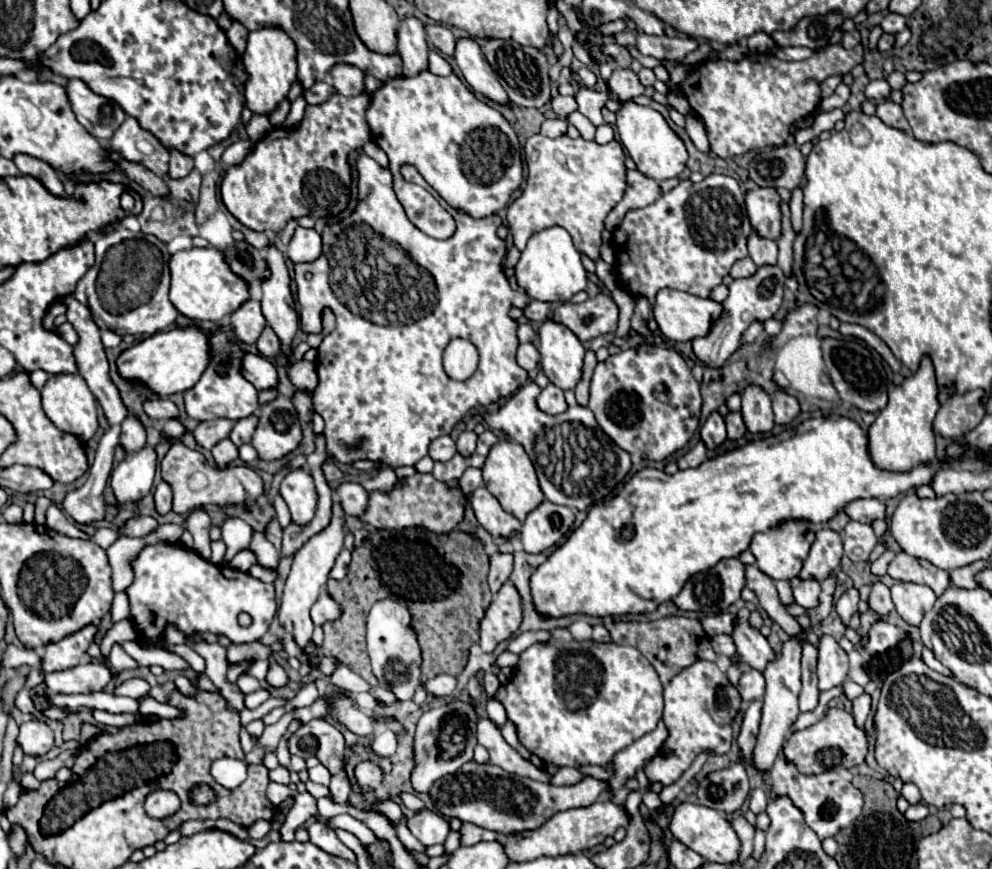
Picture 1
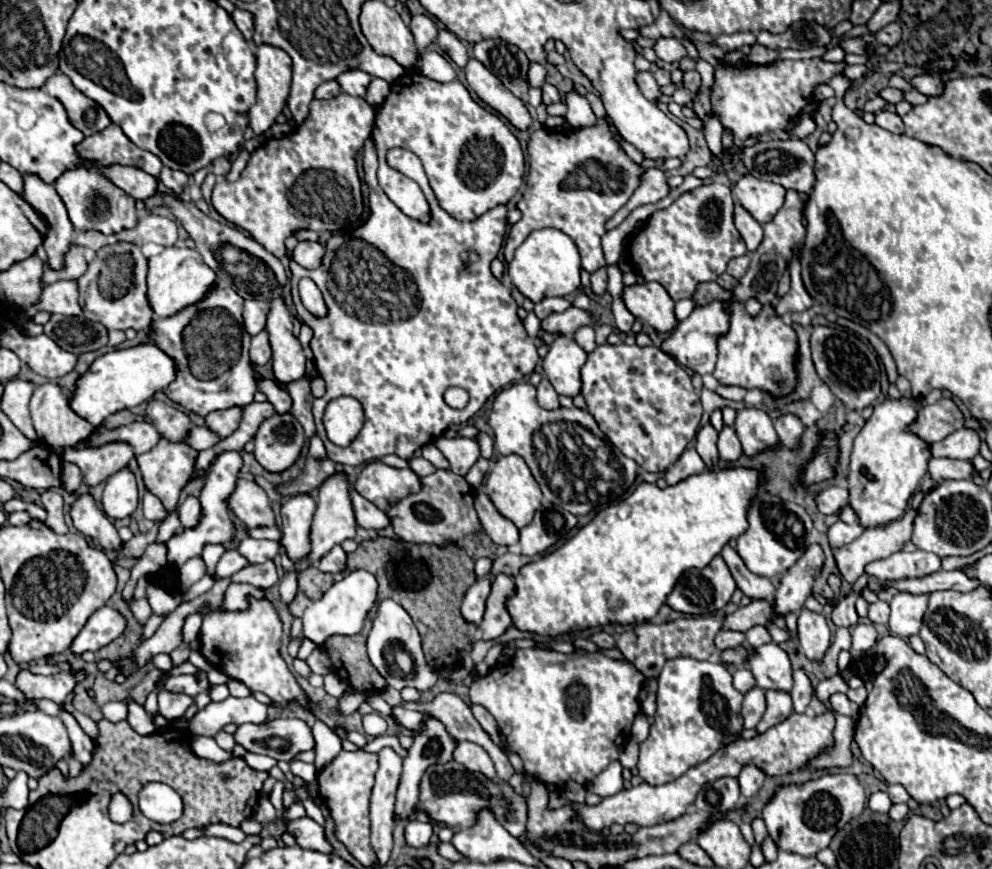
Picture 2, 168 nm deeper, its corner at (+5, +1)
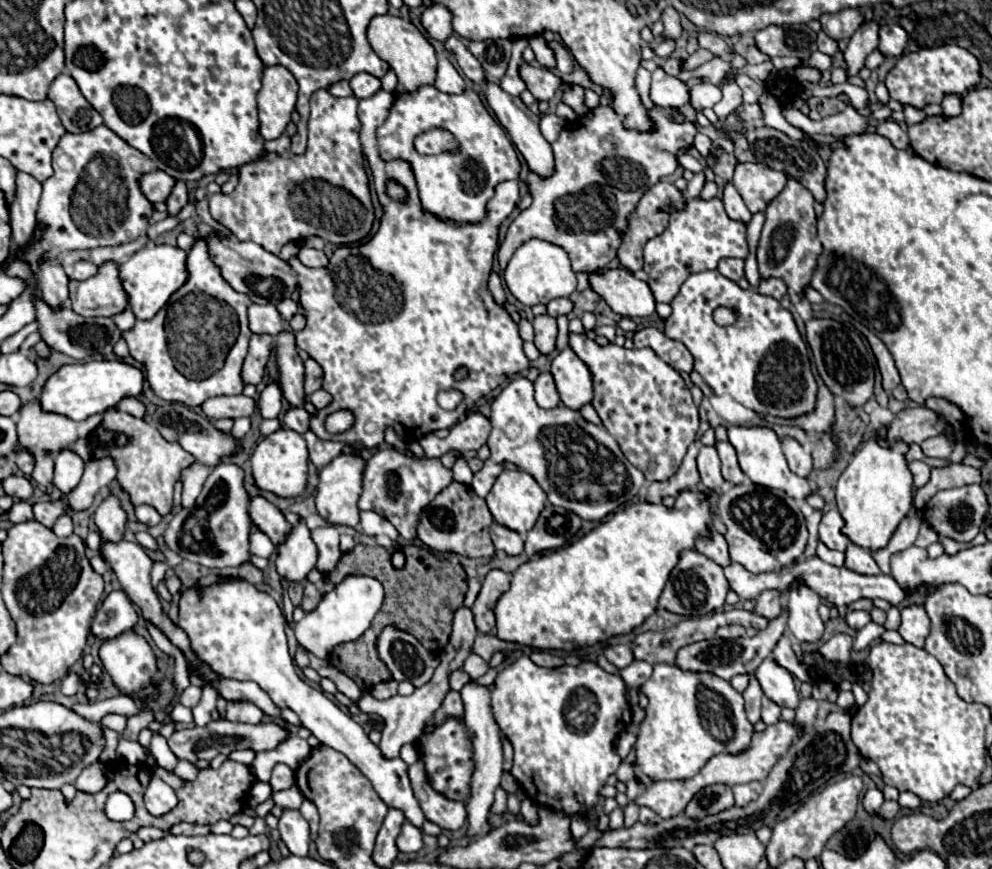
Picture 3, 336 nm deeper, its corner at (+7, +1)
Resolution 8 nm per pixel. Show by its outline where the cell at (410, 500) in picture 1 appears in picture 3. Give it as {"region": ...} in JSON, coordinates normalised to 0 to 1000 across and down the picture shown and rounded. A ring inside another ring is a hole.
{"region":[[[456,554],[448,565],[440,570],[440,574],[423,590],[423,600],[419,606],[421,620],[442,636],[464,636],[470,641],[496,641],[500,636],[492,606],[496,602],[496,590],[488,574],[484,574],[476,560]]]}

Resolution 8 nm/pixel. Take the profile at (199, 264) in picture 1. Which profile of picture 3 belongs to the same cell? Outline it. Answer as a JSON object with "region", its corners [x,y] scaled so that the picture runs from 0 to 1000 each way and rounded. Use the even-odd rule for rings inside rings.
{"region":[[[151,280],[121,305],[123,328],[131,342],[131,356],[135,358],[137,367],[153,367],[169,349],[171,339],[190,323],[188,296],[190,291],[181,284]]]}

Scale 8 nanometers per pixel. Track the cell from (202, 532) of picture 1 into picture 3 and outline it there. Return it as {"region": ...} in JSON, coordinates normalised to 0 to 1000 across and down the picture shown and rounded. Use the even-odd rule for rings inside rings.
{"region":[[[196,533],[194,537],[190,537],[188,542],[183,542],[183,583],[194,583],[194,579],[198,577],[208,549],[212,547],[212,537],[206,537],[202,533]]]}

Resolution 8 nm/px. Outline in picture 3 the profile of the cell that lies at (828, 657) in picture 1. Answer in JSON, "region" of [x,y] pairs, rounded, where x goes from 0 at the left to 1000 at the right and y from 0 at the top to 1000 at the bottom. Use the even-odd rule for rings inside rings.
{"region":[[[800,673],[794,680],[794,694],[792,694],[796,703],[794,722],[804,738],[823,740],[829,735],[831,715],[825,708],[827,692],[829,689],[819,678],[808,675],[808,673]]]}

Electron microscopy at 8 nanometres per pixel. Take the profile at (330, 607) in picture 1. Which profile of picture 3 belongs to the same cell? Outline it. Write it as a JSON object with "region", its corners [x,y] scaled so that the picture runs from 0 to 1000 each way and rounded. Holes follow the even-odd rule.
{"region":[[[351,662],[335,680],[331,680],[321,699],[306,708],[306,745],[323,758],[329,758],[331,751],[349,738],[359,738],[375,717],[387,689],[385,673],[371,662]]]}

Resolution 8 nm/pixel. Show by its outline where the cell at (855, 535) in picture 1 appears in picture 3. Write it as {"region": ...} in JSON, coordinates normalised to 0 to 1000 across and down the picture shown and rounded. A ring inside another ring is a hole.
{"region":[[[845,586],[833,588],[829,595],[829,602],[827,602],[827,623],[835,632],[853,634],[853,629],[857,627],[857,620],[849,613],[849,606],[851,606],[851,597],[849,597],[847,588]]]}

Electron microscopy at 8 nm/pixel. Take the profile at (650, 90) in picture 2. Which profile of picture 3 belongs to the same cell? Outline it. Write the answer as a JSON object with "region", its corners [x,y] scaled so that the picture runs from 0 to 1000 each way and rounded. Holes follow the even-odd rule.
{"region":[[[663,77],[657,84],[655,114],[663,123],[685,123],[694,119],[694,100],[681,89],[671,86],[669,79]]]}

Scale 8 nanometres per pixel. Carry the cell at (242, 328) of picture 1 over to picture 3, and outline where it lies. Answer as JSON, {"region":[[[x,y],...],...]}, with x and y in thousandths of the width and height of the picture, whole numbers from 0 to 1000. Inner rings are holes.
{"region":[[[254,349],[250,353],[250,367],[252,367],[252,381],[254,383],[270,383],[278,386],[284,381],[286,372],[282,360],[276,351],[258,351]]]}

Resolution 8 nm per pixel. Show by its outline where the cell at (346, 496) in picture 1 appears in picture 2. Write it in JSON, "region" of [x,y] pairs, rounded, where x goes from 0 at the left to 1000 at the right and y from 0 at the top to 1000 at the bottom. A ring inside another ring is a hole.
{"region":[[[355,565],[355,581],[357,581],[359,600],[361,600],[363,606],[383,611],[383,609],[389,609],[393,604],[391,593],[387,588],[383,588],[381,583],[377,583],[371,574],[367,574],[359,565]]]}

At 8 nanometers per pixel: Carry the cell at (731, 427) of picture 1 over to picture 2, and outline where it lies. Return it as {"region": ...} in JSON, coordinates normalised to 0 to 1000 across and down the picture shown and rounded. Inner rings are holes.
{"region":[[[730,491],[724,503],[724,521],[728,530],[744,530],[748,524],[748,512],[738,491]]]}

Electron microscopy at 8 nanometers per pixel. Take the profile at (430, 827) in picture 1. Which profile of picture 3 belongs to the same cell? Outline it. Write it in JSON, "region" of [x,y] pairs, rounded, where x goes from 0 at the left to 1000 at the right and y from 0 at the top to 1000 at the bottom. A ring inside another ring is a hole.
{"region":[[[409,945],[405,949],[405,956],[403,956],[401,965],[399,965],[399,972],[401,972],[401,977],[405,982],[419,982],[427,972],[427,961],[425,961],[425,956],[419,949]]]}

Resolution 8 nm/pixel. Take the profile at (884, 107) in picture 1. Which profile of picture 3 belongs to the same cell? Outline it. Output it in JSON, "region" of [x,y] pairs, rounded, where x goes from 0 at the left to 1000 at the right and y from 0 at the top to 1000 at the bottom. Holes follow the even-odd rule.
{"region":[[[893,137],[893,139],[885,142],[883,151],[885,151],[887,155],[891,155],[893,160],[897,160],[901,169],[905,169],[905,171],[915,171],[915,155],[913,155],[913,151],[911,151],[901,137]]]}

